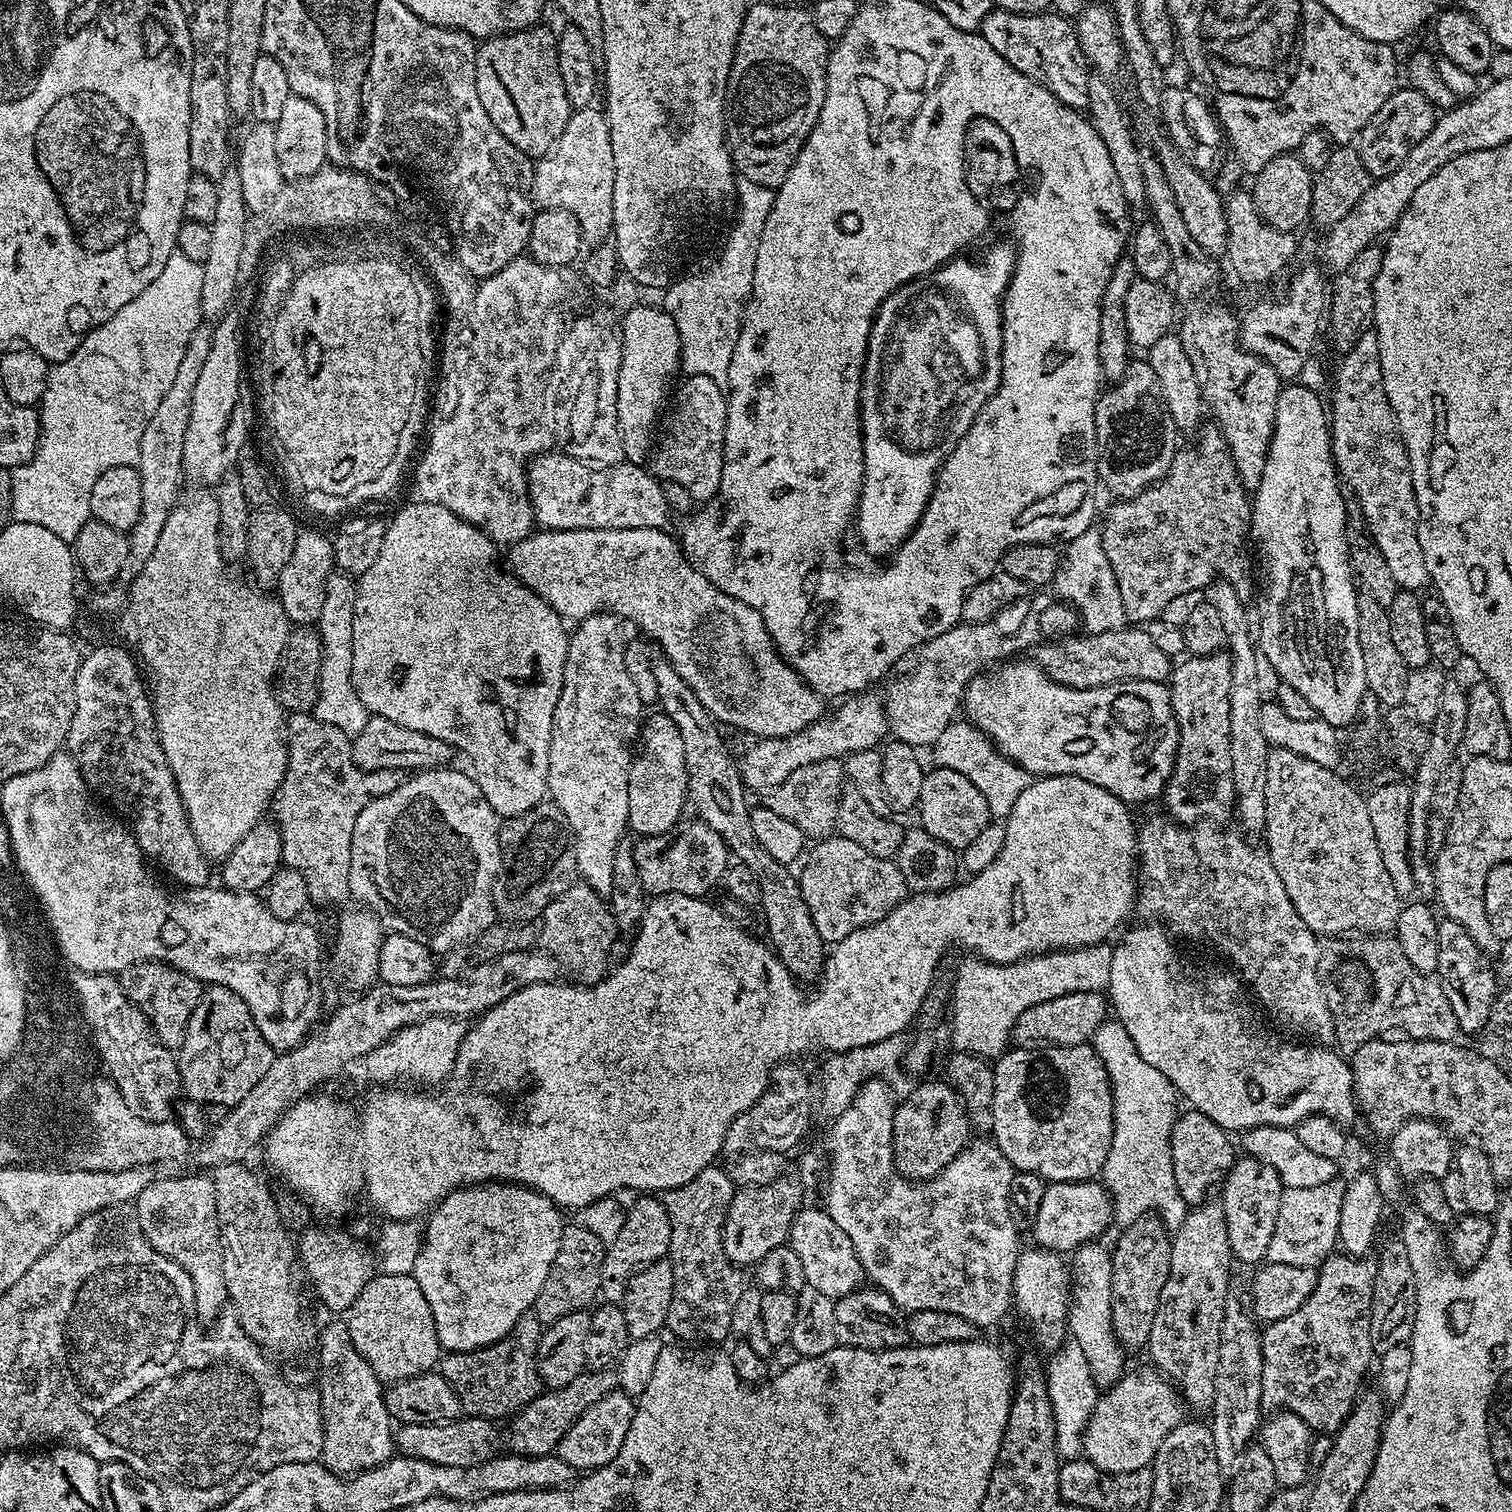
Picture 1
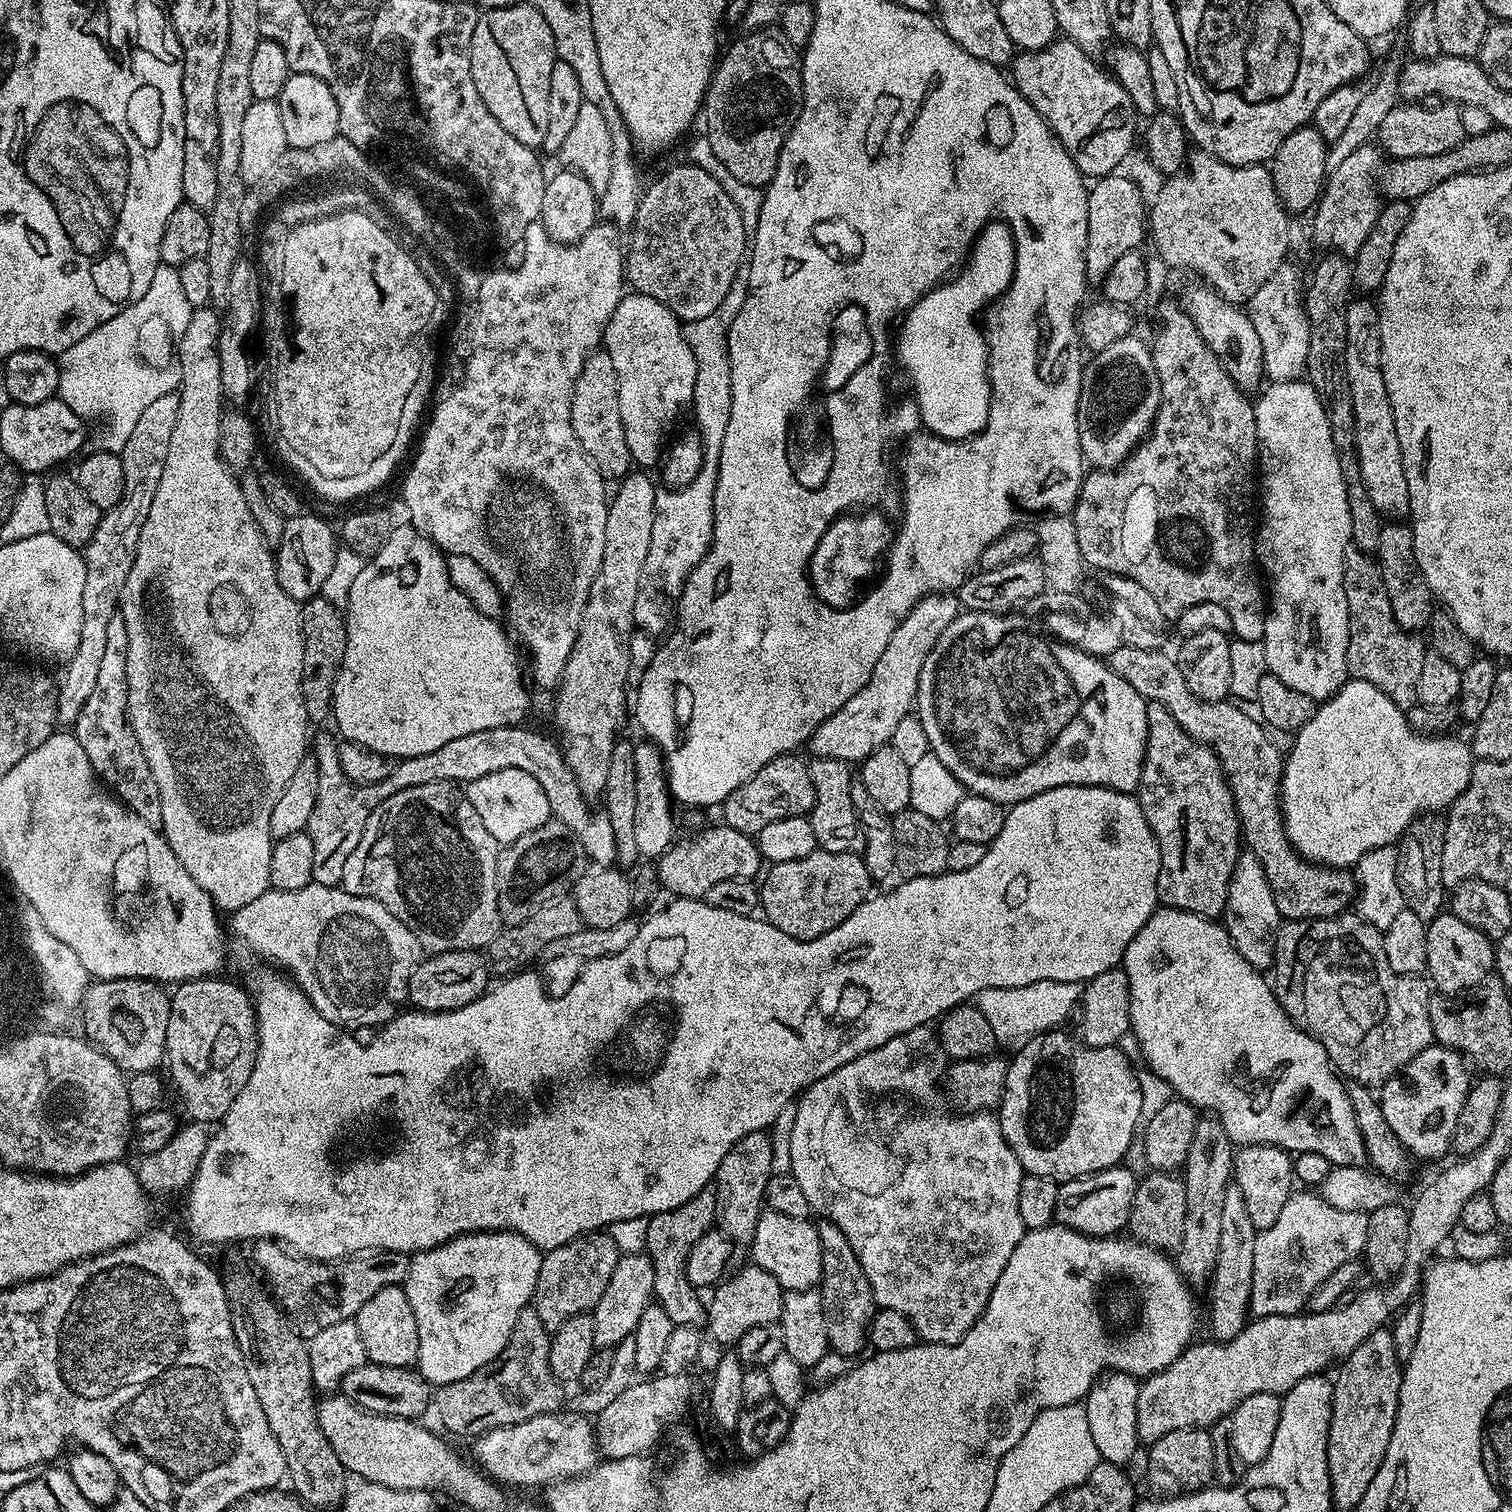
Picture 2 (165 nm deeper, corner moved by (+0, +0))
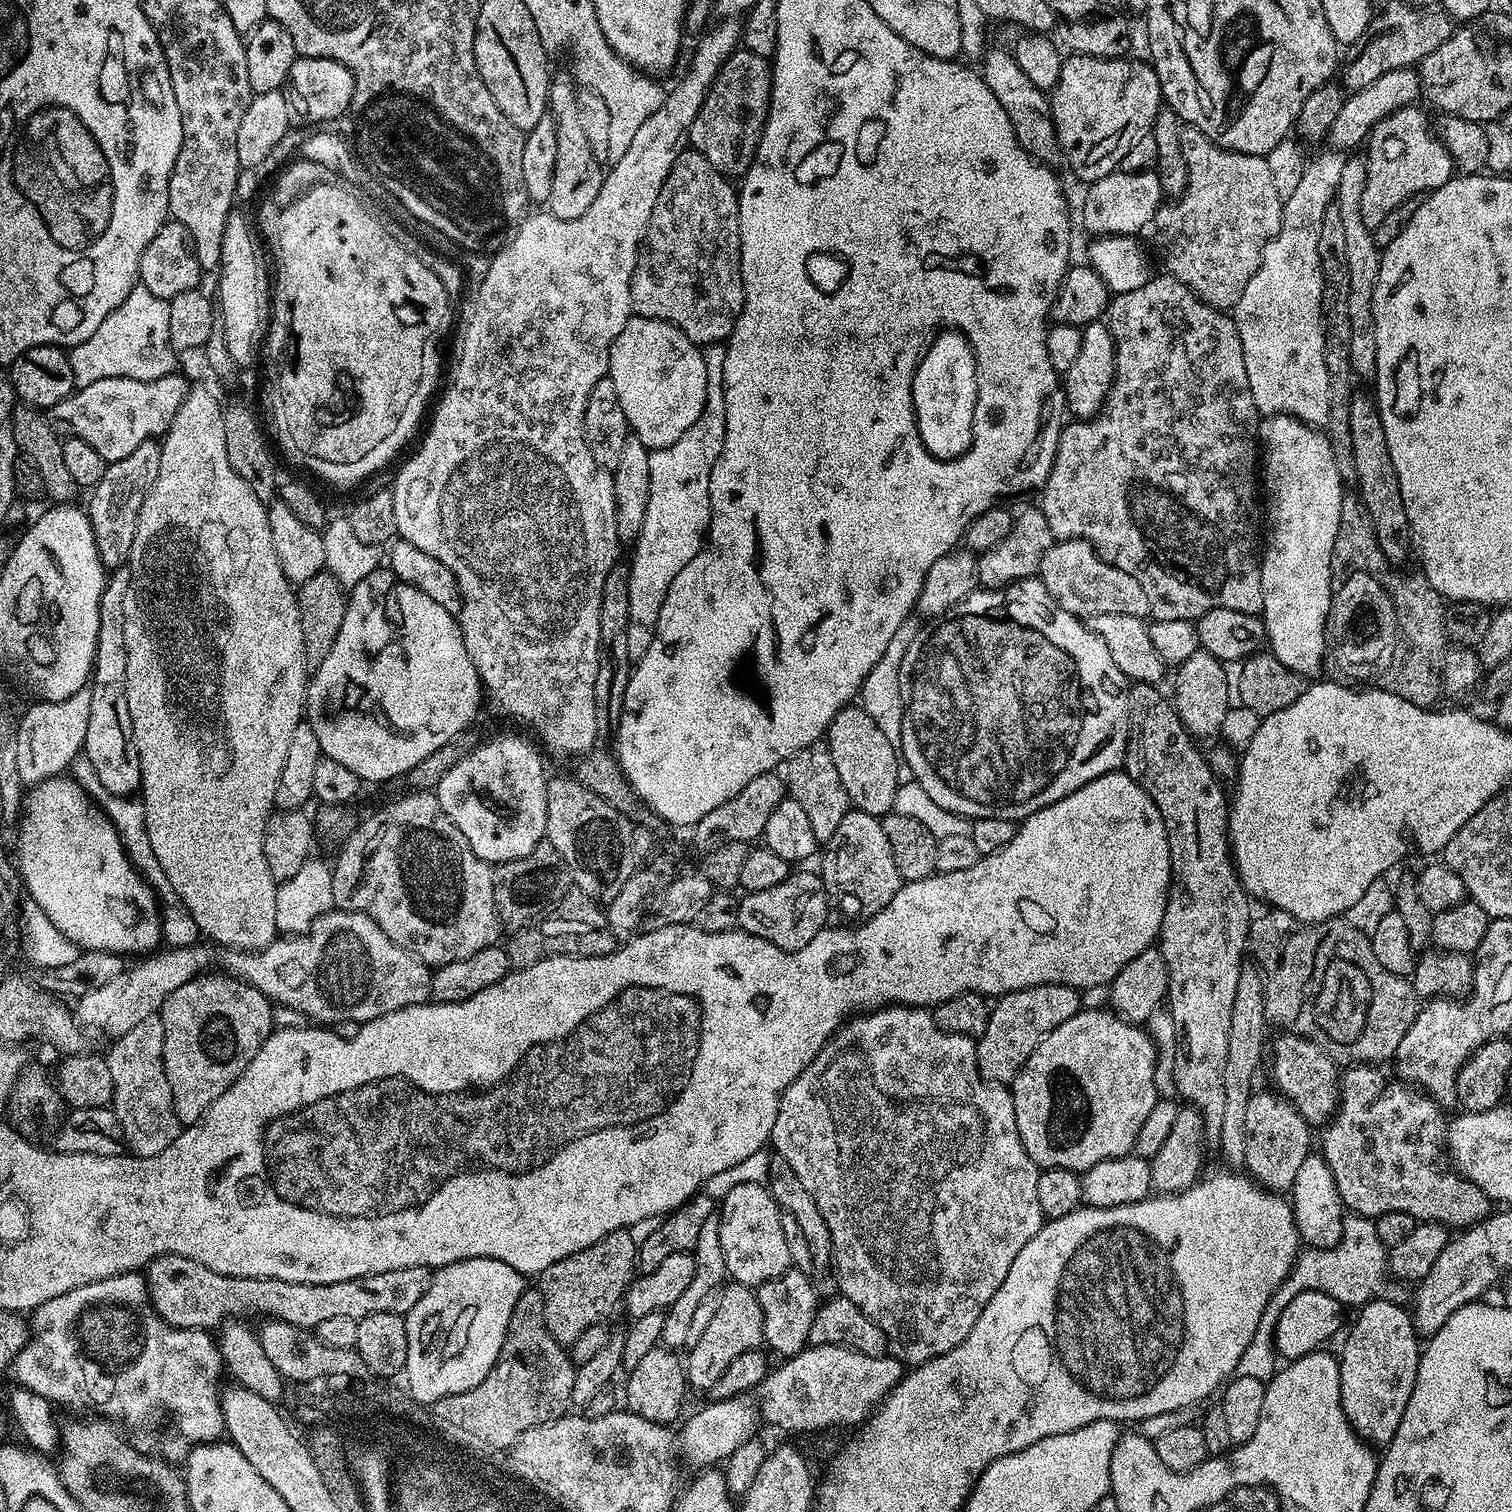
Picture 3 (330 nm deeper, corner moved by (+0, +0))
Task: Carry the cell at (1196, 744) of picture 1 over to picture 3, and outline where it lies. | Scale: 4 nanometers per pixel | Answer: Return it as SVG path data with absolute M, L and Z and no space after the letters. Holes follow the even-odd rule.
M1133 683L1128 690L1128 701L1130 710L1128 711L1128 745L1124 755L1123 767L1128 776L1134 782L1146 790L1146 794L1158 806L1162 814L1164 829L1168 835L1168 845L1170 846L1170 858L1172 859L1172 884L1168 887L1168 901L1166 902L1166 914L1162 914L1162 926L1158 937L1158 947L1162 958L1166 958L1166 970L1168 971L1168 994L1166 997L1166 1011L1174 1018L1174 1030L1176 1031L1176 1053L1174 1054L1174 1086L1176 1096L1190 1108L1196 1108L1200 1112L1200 1117L1204 1119L1204 1139L1209 1145L1216 1146L1220 1143L1222 1134L1222 1113L1226 1111L1226 1054L1230 1050L1230 1018L1234 1010L1234 994L1238 994L1238 978L1240 972L1246 967L1244 952L1248 948L1248 925L1254 919L1254 911L1248 903L1250 897L1244 891L1240 876L1236 872L1236 862L1232 858L1232 845L1228 838L1228 810L1230 807L1229 797L1224 796L1225 785L1217 780L1209 766L1205 753L1199 752L1197 741L1189 736L1184 728L1183 722L1178 718L1176 705L1171 699L1168 700L1160 693L1161 689L1155 684Z

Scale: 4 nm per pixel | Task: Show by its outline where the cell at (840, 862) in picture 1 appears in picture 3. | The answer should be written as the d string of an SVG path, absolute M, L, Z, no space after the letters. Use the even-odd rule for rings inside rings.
M793 871L782 882L778 882L778 886L770 886L770 890L741 895L739 927L758 938L766 938L766 942L787 952L802 950L802 946L806 946L806 942L810 942L810 938L814 938L814 934L818 934L829 923L830 892L823 879L815 871L812 872Z

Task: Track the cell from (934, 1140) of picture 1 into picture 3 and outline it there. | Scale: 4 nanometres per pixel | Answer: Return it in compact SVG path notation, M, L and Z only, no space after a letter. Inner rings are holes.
M1039 984L1017 992L1005 992L991 1005L986 1030L976 1040L976 1067L986 1080L994 1084L1011 1085L1022 1070L1022 1066L1030 1058L1030 1054L1034 1054L1038 1042L1042 1042L1046 1034L1062 1026L1062 1022L1066 1022L1081 1010L1080 992L1069 984Z

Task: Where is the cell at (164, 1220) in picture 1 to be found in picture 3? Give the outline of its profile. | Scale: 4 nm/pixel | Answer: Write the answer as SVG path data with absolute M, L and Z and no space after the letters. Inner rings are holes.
M159 1015L142 1018L138 1026L126 1030L126 1034L115 1037L111 1043L112 1049L106 1052L114 1082L110 1107L122 1126L127 1151L133 1156L162 1154L178 1138L182 1125L178 1114L174 1114L170 1082L166 1082L164 1031Z

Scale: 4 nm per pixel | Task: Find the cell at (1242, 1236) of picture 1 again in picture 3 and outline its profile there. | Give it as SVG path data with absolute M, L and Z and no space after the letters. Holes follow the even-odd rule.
M1253 1091L1252 1097L1246 1102L1246 1158L1244 1168L1247 1175L1255 1180L1261 1188L1269 1189L1281 1194L1287 1193L1291 1189L1294 1178L1298 1175L1298 1169L1302 1162L1310 1155L1311 1146L1314 1144L1314 1136L1310 1133L1310 1125L1304 1121L1302 1114L1284 1096L1272 1092Z

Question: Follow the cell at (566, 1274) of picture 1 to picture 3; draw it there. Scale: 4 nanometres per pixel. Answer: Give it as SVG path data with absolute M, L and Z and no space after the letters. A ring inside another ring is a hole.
M626 1228L614 1230L594 1242L594 1246L570 1254L540 1273L538 1287L544 1303L546 1330L550 1330L558 1343L571 1346L590 1326L605 1323L607 1316L623 1301L624 1291L638 1268L638 1240L632 1234Z

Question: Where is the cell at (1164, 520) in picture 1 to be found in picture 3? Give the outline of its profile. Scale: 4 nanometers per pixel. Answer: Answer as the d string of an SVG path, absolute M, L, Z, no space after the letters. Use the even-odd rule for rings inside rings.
M1156 274L1136 290L1115 293L1107 307L1106 323L1116 342L1116 377L1112 379L1112 388L1096 415L1065 423L1060 431L1054 466L1039 493L1038 507L1053 537L1057 541L1086 540L1104 561L1130 574L1146 594L1152 620L1195 622L1202 614L1215 608L1242 610L1242 614L1260 616L1264 607L1260 573L1262 556L1258 551L1262 544L1262 500L1258 495L1258 413L1250 394L1250 382L1246 382L1242 338L1238 338L1235 319L1199 300L1181 280L1167 274Z

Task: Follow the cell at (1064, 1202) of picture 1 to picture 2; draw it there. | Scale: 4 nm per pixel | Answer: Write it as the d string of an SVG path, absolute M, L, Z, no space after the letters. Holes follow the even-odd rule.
M1125 1166L1107 1168L1081 1180L1066 1180L1058 1190L1055 1223L1062 1228L1081 1232L1084 1236L1115 1236L1123 1233L1128 1226L1130 1206L1134 1202L1134 1190L1138 1183Z

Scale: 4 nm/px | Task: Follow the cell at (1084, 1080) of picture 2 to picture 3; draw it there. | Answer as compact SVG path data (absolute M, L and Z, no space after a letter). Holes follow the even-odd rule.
M1084 1008L1038 1042L1010 1091L1018 1134L1032 1161L1041 1169L1069 1168L1083 1174L1098 1162L1117 1160L1135 1149L1138 1130L1142 1130L1142 1122L1146 1122L1158 1099L1156 1043L1141 1025L1131 1024L1111 1010Z

